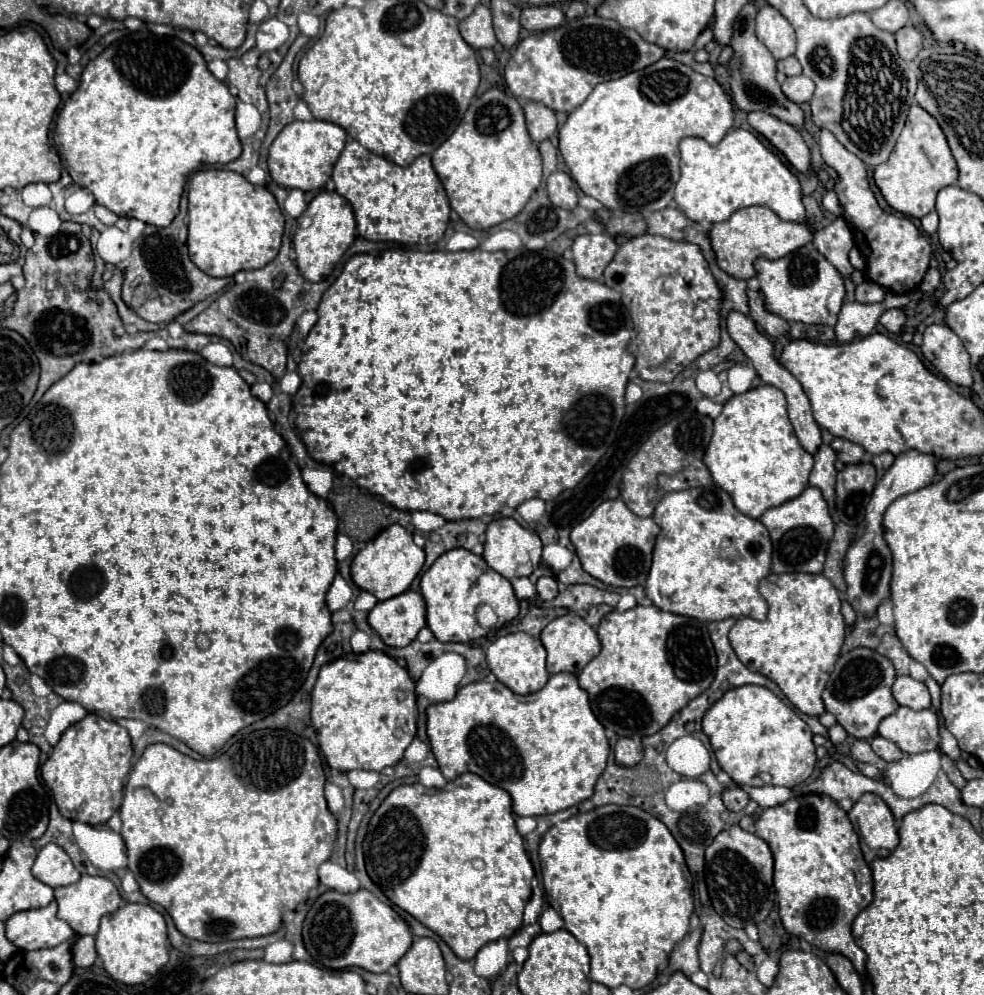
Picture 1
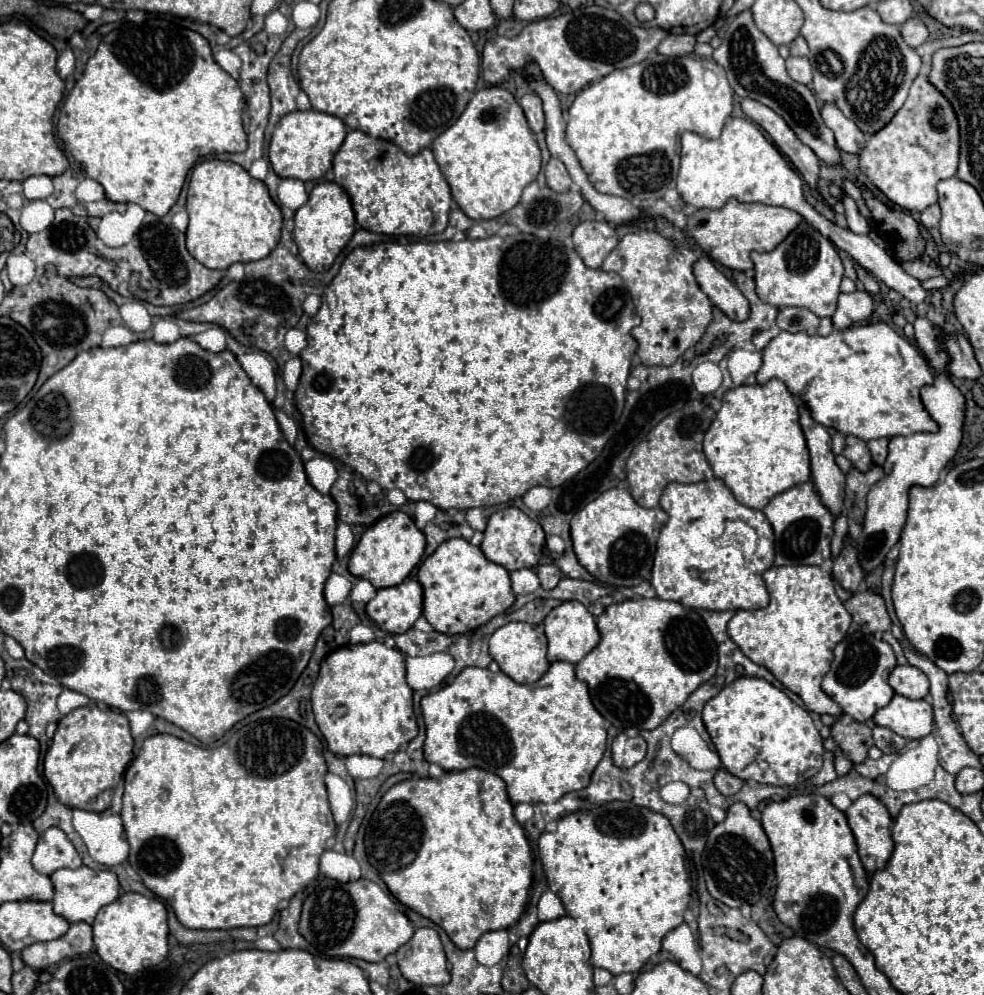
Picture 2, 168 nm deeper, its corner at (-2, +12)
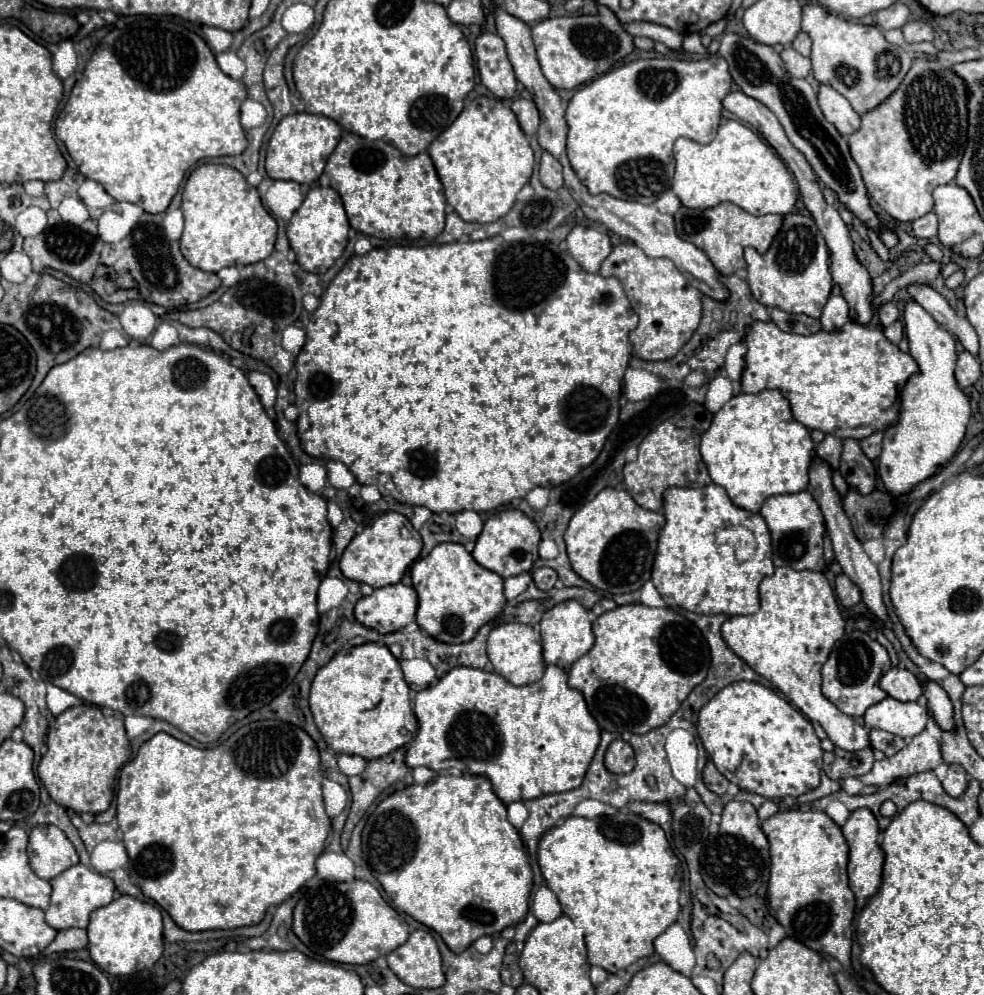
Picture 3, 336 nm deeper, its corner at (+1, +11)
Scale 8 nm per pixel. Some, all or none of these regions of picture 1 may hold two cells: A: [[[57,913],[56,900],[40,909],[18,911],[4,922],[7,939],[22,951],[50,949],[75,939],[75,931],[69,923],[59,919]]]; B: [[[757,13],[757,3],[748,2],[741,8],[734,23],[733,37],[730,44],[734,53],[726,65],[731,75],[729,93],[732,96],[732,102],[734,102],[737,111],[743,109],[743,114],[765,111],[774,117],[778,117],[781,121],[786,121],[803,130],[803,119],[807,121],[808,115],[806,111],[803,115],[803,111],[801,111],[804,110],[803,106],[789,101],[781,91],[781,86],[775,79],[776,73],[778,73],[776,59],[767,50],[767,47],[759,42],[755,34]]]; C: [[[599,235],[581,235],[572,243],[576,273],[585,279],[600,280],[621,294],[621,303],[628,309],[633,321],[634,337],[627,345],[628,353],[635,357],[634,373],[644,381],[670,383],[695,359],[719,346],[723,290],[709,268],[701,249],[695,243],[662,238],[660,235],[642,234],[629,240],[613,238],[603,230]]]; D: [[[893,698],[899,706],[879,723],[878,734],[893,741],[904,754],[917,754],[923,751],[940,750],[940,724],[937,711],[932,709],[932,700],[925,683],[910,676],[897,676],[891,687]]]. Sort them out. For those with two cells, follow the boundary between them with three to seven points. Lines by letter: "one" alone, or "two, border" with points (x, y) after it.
A: one
B: one
C: two, border (619, 242), (612, 258), (602, 272), (601, 280)
D: two, border (900, 706), (909, 706), (914, 710), (931, 708)

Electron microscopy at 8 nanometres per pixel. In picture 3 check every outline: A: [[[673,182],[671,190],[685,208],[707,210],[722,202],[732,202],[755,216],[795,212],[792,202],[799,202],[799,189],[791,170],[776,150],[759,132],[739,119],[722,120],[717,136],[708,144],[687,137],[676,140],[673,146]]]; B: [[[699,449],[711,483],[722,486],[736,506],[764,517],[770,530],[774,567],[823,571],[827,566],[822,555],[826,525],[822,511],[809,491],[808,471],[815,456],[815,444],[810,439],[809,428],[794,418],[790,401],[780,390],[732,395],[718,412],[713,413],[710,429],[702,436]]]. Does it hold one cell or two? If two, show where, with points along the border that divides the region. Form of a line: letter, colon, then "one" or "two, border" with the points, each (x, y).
A: one
B: two, border (808, 489), (771, 495), (760, 506), (759, 513)

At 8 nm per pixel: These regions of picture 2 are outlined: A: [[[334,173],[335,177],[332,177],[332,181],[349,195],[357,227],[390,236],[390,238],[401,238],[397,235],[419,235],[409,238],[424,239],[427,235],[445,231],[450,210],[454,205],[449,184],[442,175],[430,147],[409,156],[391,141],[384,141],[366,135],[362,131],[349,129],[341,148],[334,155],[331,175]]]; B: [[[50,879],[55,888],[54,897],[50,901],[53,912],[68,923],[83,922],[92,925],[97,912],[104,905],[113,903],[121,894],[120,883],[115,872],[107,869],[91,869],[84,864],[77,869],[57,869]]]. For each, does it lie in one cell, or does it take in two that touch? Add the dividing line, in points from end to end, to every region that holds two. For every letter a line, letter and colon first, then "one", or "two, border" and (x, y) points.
A: one
B: one

